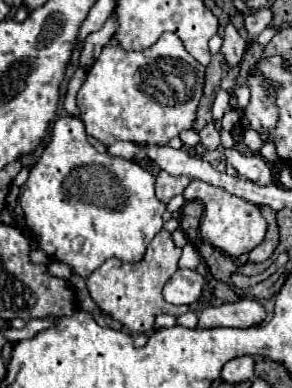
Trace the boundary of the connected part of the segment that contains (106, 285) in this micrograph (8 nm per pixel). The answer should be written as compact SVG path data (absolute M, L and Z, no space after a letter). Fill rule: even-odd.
M162 229L151 240L141 262L129 264L129 262L121 262L121 260L107 260L105 264L101 264L87 278L87 288L91 292L91 298L95 300L95 304L103 312L107 312L111 318L119 320L131 332L135 330L135 334L145 332L145 330L153 330L155 316L159 316L159 314L171 314L171 316L185 314L185 310L189 310L188 306L167 304L167 302L163 302L163 296L161 296L163 284L177 272L179 252L181 252L181 248L177 248L173 244L171 234Z

